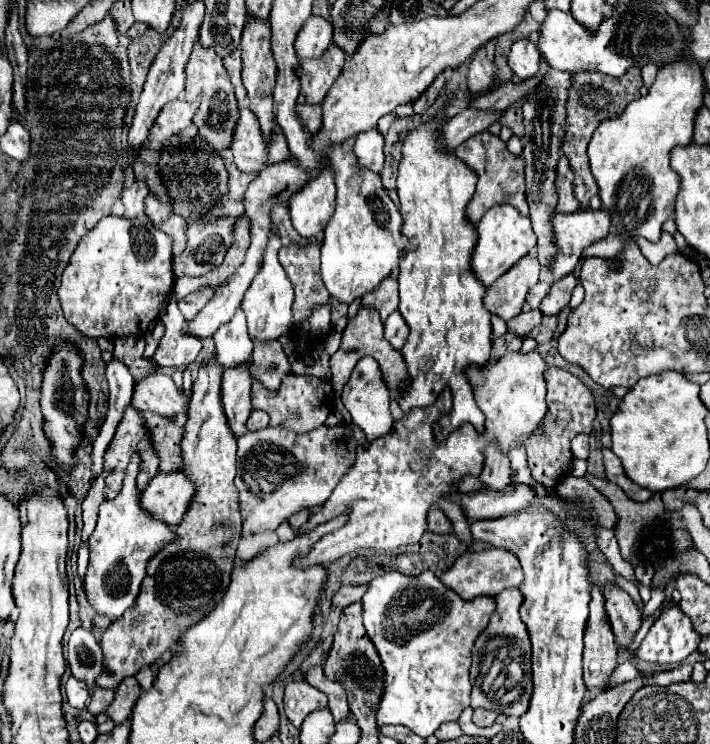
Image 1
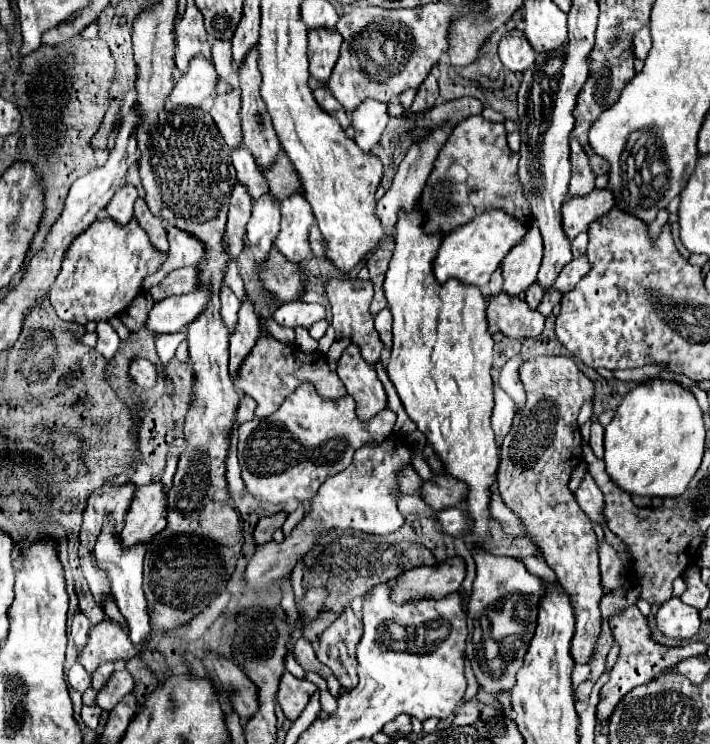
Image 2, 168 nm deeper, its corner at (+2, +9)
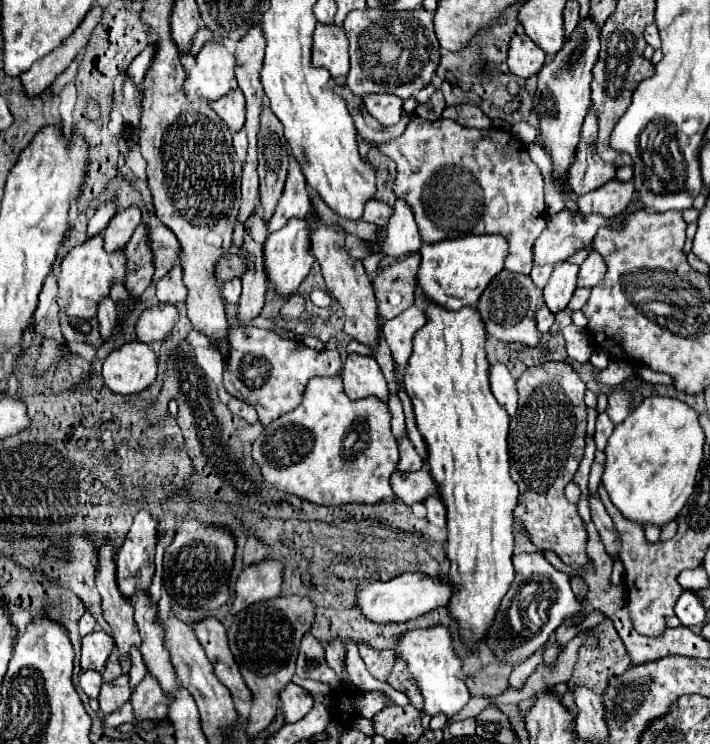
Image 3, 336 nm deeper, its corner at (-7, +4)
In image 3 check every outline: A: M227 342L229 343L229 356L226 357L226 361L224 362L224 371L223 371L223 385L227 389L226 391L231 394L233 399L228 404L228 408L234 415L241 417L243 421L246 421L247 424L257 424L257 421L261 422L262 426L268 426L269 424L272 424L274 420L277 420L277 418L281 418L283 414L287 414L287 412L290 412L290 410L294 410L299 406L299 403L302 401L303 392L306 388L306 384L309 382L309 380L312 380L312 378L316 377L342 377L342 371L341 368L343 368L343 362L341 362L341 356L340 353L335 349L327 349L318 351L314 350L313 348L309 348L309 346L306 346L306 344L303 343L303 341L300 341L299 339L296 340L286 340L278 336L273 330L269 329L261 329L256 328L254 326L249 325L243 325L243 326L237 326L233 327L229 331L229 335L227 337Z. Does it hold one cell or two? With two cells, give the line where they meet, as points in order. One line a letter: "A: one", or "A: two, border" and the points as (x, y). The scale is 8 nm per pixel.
A: two, border (233, 397), (248, 403), (256, 411), (258, 419)

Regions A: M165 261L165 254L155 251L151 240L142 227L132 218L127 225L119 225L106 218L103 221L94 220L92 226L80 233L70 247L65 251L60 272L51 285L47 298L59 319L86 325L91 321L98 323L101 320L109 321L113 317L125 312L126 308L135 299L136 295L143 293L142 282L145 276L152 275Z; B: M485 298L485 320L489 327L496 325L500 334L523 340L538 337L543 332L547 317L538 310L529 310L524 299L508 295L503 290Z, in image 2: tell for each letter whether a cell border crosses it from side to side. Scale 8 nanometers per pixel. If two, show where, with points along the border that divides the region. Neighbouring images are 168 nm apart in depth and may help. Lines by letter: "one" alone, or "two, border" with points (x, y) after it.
A: one
B: one

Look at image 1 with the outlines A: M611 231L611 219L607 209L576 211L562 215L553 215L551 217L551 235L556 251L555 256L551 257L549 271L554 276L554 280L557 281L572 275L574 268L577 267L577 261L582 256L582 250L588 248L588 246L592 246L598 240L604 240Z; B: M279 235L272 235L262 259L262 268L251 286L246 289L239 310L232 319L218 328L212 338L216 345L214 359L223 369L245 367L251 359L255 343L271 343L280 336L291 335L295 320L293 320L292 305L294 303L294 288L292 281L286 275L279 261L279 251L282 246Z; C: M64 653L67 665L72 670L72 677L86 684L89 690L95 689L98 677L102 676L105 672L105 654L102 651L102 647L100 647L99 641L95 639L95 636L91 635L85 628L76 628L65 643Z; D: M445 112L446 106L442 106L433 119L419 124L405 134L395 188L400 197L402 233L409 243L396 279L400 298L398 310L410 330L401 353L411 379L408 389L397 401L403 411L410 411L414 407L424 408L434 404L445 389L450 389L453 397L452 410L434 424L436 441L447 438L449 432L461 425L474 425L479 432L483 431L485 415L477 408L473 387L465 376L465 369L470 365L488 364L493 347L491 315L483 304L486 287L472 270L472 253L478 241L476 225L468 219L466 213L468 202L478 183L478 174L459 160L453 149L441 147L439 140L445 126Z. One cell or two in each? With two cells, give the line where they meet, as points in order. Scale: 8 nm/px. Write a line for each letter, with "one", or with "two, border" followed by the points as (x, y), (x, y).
A: one
B: two, border (239, 310), (245, 316), (248, 334), (253, 342)
C: one
D: one

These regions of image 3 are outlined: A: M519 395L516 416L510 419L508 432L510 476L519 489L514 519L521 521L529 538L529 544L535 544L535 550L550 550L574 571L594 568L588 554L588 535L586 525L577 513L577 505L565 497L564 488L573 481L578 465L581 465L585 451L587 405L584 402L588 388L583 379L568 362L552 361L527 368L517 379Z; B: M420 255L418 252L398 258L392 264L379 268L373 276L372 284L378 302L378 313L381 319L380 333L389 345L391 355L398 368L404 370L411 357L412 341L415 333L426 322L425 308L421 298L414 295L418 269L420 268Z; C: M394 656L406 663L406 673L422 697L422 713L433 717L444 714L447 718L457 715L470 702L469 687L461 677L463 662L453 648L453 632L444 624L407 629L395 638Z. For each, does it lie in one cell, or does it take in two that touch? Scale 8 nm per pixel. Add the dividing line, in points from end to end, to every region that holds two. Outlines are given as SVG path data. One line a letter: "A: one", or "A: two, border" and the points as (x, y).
A: one
B: two, border (417, 297), (409, 307), (397, 315), (381, 320)
C: one

